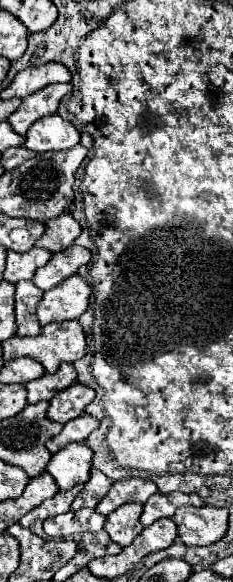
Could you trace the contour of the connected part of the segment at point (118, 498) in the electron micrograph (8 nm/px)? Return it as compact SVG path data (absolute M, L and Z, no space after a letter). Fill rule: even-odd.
M126 478L126 480L114 482L110 492L96 506L96 512L108 516L120 504L126 504L126 502L142 502L144 504L154 492L158 492L158 488L150 480L142 480L142 478Z

